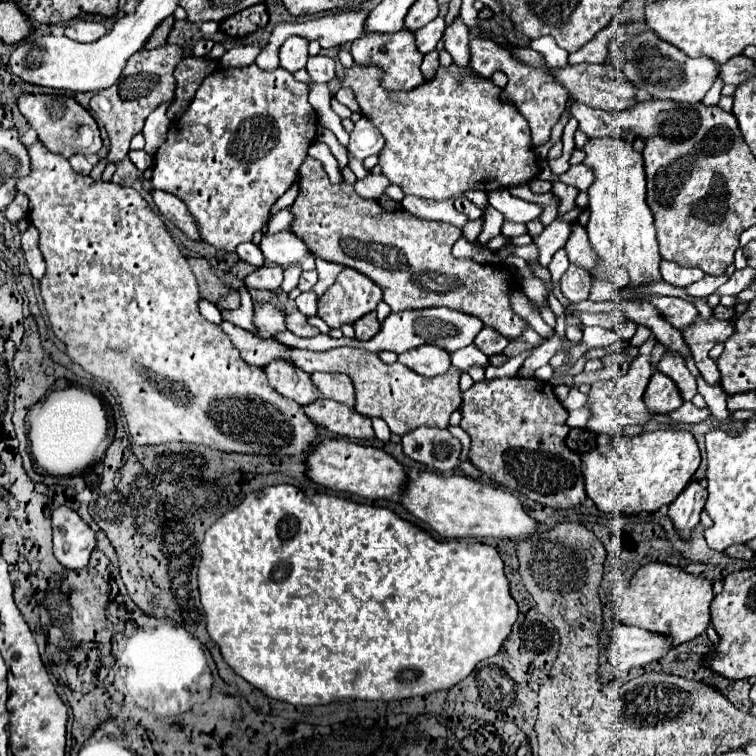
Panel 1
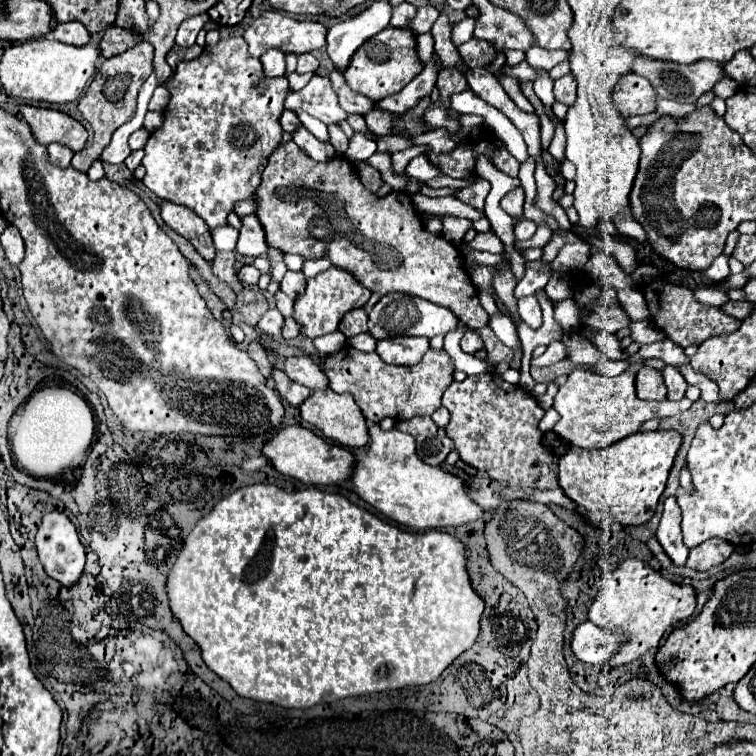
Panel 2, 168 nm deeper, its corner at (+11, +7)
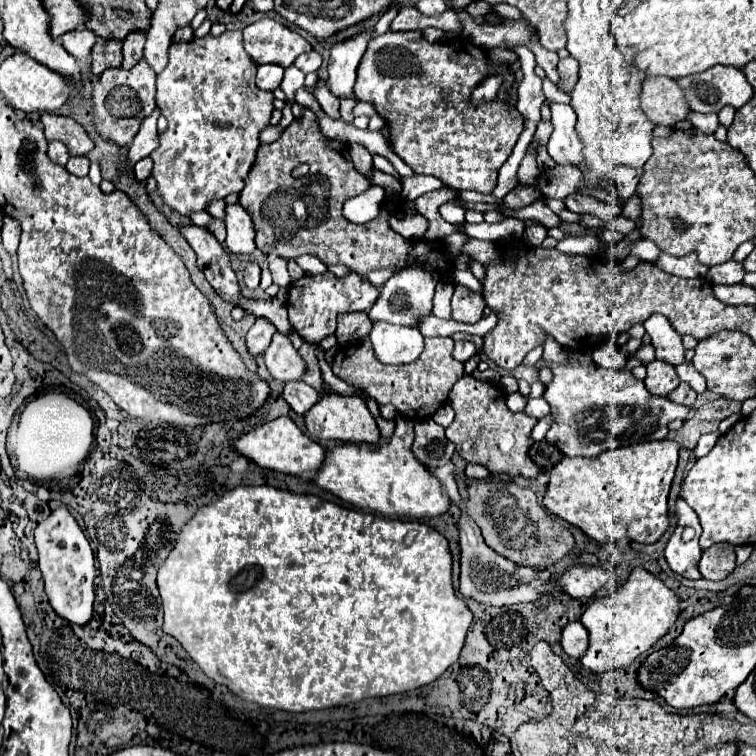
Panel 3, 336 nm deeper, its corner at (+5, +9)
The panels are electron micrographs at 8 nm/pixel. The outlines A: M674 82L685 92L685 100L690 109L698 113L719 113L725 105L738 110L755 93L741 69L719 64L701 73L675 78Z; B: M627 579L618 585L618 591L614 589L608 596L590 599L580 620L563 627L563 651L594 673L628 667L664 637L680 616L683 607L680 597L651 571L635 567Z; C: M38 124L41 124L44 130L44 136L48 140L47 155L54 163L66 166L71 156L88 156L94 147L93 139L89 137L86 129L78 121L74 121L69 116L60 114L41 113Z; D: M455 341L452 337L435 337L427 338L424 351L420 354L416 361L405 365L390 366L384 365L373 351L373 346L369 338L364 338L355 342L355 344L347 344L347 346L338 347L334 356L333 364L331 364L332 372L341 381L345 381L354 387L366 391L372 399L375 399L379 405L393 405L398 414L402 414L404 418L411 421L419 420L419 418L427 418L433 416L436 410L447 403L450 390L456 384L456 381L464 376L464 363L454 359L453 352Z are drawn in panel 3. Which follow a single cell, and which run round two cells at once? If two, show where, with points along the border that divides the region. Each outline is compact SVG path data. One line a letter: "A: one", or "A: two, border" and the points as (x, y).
A: one
B: two, border (579, 620), (588, 633), (589, 641), (588, 648), (580, 659)
C: two, border (49, 142), (59, 140), (71, 155)
D: one

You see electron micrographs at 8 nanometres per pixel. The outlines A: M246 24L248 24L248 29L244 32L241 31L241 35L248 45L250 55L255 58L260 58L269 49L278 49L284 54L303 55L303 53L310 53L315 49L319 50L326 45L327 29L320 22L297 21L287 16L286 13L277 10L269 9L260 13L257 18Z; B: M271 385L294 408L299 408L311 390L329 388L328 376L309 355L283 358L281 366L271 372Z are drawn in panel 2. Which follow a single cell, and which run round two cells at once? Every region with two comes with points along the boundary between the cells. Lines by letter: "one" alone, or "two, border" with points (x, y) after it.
A: one
B: two, border (280, 367), (288, 377), (310, 390)

